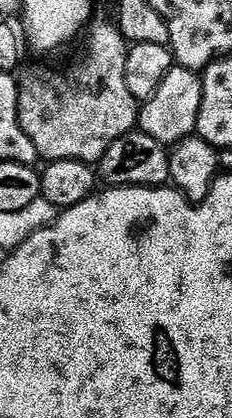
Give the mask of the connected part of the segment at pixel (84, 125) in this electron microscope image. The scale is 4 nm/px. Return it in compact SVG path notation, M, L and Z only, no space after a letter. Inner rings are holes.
M97 27L89 44L89 55L82 66L74 68L70 74L52 74L45 70L30 78L21 78L17 92L17 115L23 132L35 144L38 155L49 162L79 160L90 164L100 163L101 157L124 134L130 134L139 122L139 99L131 96L127 88L127 56L130 43L121 35L118 27Z

